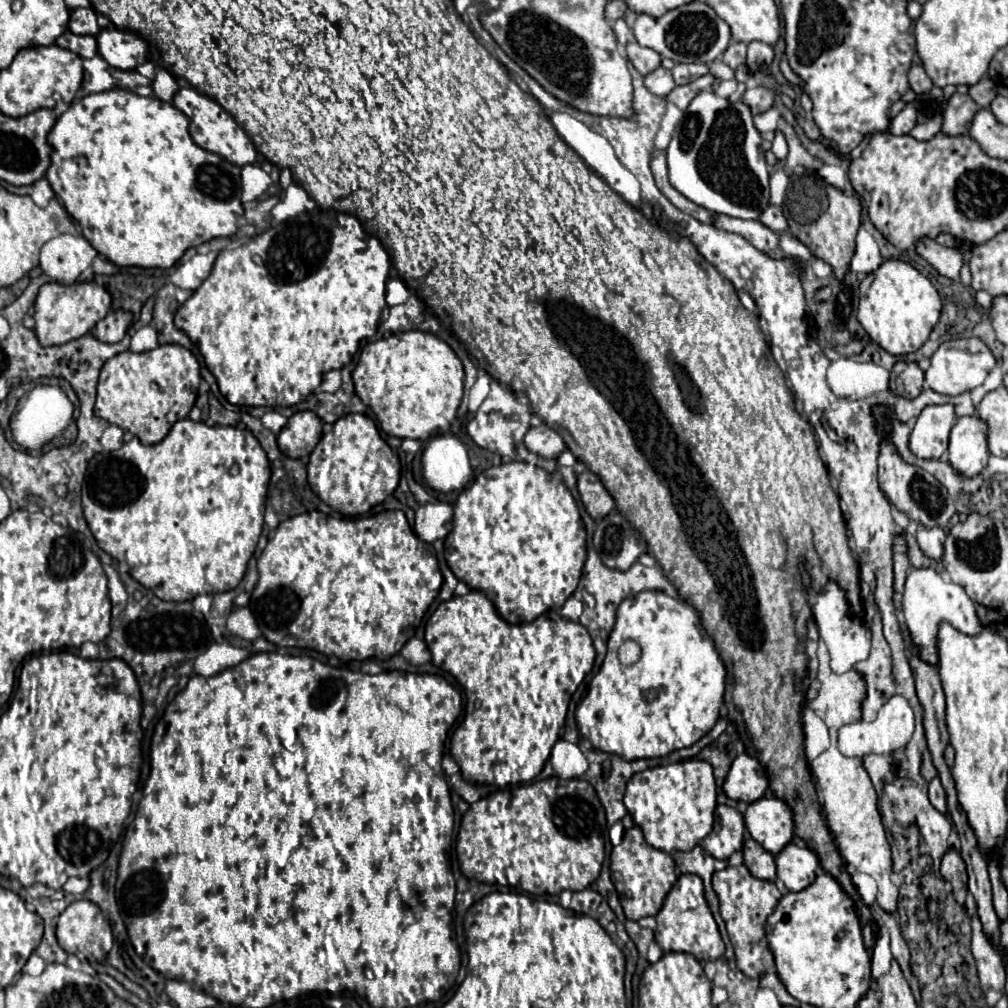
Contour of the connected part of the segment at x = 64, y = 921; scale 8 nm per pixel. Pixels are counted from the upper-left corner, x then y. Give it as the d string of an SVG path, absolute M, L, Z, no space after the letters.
M72 901L58 917L58 925L56 925L56 937L58 937L58 943L60 947L66 951L66 953L72 953L76 955L80 961L86 959L90 963L94 961L106 961L106 955L108 951L112 949L112 929L110 929L110 923L106 921L106 917L102 915L100 907L94 905L92 901Z

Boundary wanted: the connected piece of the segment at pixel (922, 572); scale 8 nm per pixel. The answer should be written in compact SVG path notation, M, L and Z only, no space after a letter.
M910 569L906 577L906 587L902 595L902 613L910 637L918 649L918 657L928 665L938 665L938 627L940 623L950 623L964 635L978 635L982 633L982 623L976 615L972 599L960 589L956 583L944 581L934 569Z

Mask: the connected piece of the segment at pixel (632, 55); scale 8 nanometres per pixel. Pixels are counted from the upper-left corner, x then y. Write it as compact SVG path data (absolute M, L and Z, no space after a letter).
M628 43L624 47L624 53L640 75L648 75L652 69L660 67L660 55L654 49L642 47L638 43Z

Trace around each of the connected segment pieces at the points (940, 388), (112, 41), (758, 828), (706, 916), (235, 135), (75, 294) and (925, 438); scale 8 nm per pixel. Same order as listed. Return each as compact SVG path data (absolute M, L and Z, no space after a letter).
M968 339L966 349L960 347L960 343L956 343L956 347L950 347L950 349L948 349L948 343L942 343L938 351L930 357L930 367L924 373L924 379L932 391L954 397L982 385L986 375L994 369L994 365L996 365L996 359L990 353L990 349L976 339Z
M102 29L96 35L96 43L98 43L98 53L114 69L132 71L138 65L142 65L148 57L148 45L146 41L140 41L136 33L120 29Z
M762 797L750 803L744 813L744 825L772 855L792 841L792 811L778 797Z
M680 875L666 895L662 909L656 913L656 931L654 931L654 941L660 945L662 951L680 951L680 953L690 953L698 961L716 961L718 957L724 955L724 943L718 933L718 925L706 905L704 899L704 887L700 877L696 875Z
M182 87L176 91L172 103L184 113L188 115L190 119L190 137L194 139L194 143L210 153L216 153L216 155L222 155L224 159L228 159L230 163L234 165L248 165L248 163L254 163L256 161L256 147L252 145L250 137L244 133L244 129L240 129L240 125L236 125L236 121L232 119L230 113L226 113L216 101L212 101L210 97L198 93L196 89L192 87Z
M46 283L40 287L38 297L34 301L34 333L42 347L64 345L72 339L78 339L94 329L94 325L106 317L110 311L112 297L110 293L98 283L74 283L74 285L60 285L60 283Z
M950 403L924 407L908 439L910 451L920 459L940 459L948 449L948 435L954 423L956 415Z

